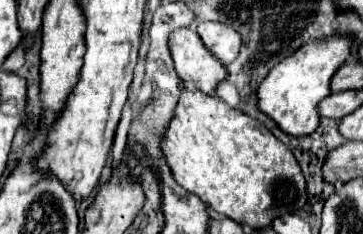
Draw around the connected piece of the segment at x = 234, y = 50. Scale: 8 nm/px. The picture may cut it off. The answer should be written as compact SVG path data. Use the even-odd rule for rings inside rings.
M201 22L197 26L197 34L203 38L205 46L223 62L229 64L237 58L241 48L241 34L233 30L227 22Z

